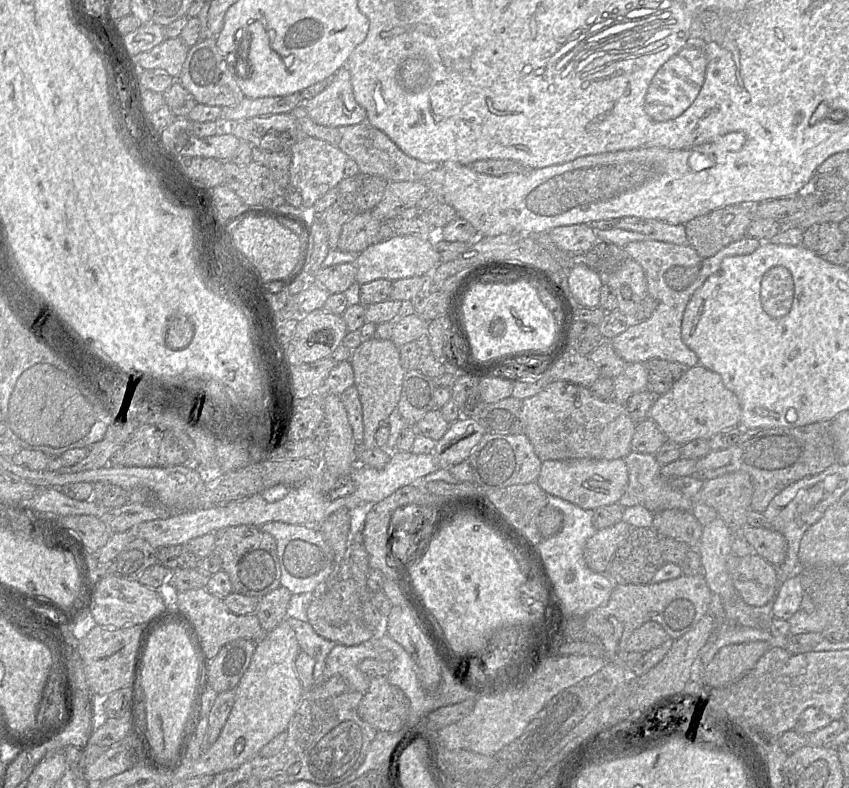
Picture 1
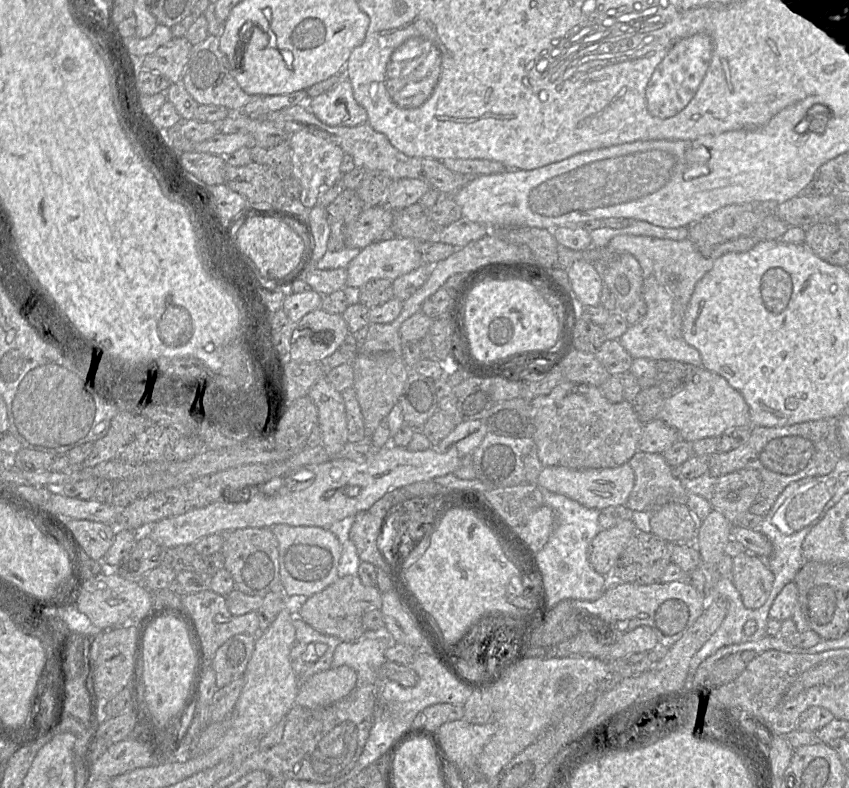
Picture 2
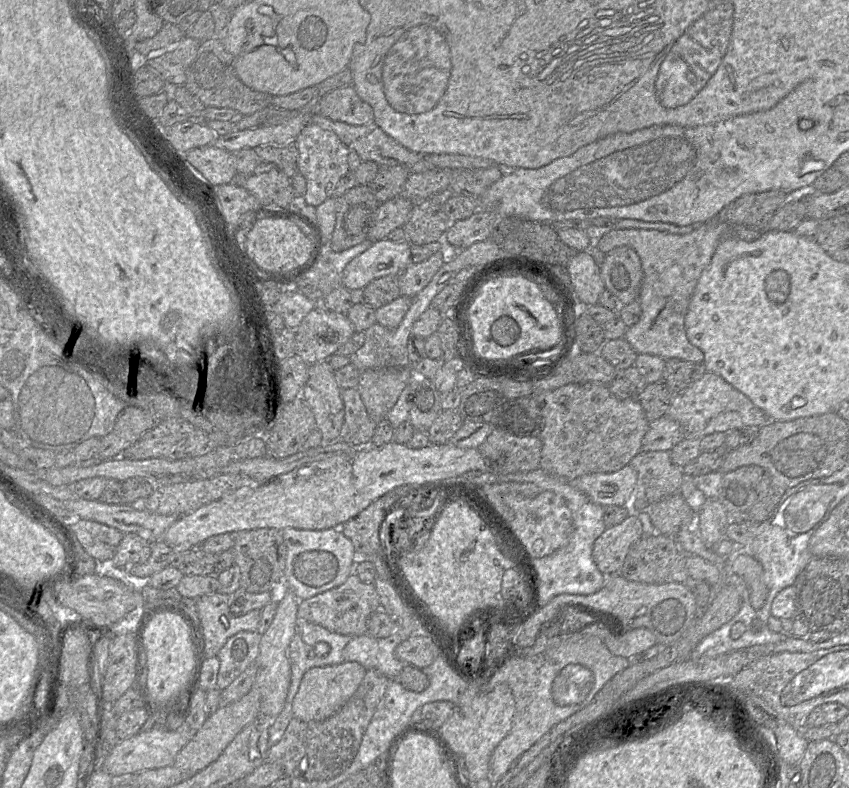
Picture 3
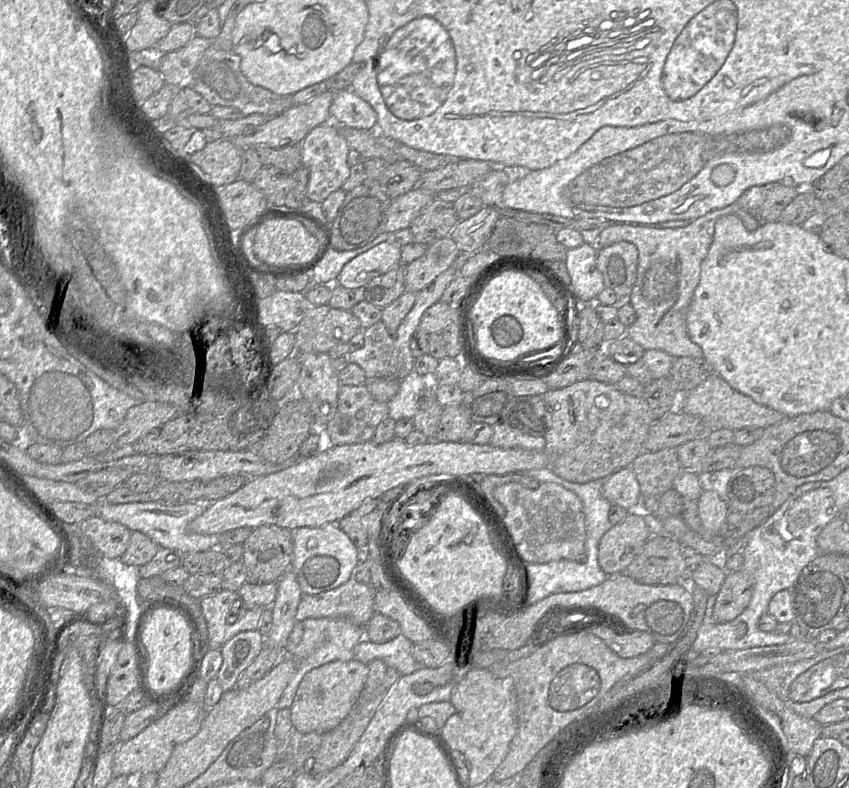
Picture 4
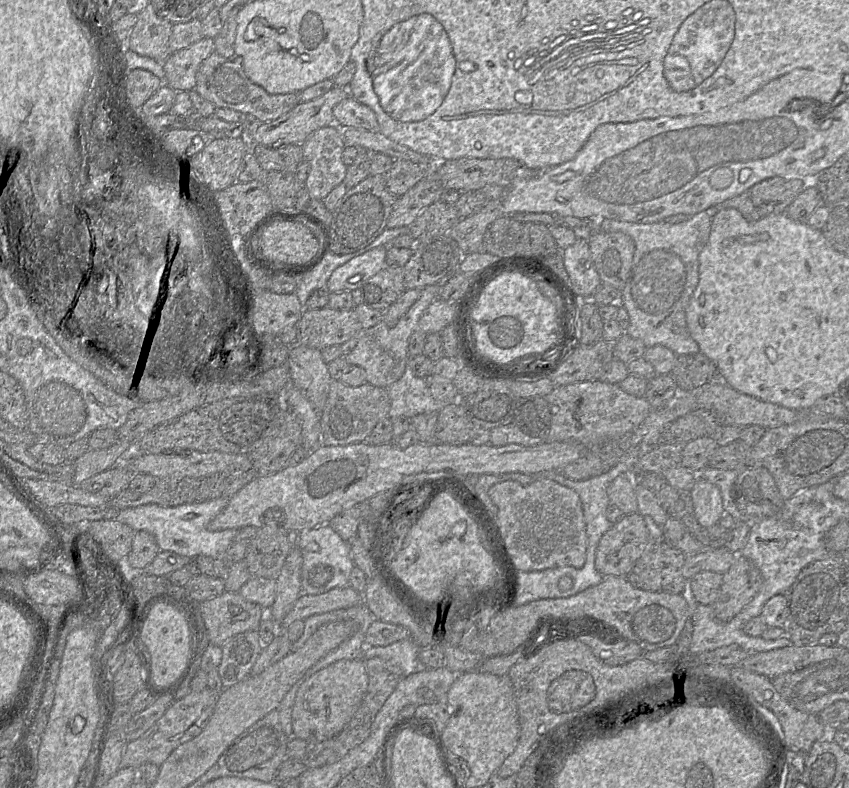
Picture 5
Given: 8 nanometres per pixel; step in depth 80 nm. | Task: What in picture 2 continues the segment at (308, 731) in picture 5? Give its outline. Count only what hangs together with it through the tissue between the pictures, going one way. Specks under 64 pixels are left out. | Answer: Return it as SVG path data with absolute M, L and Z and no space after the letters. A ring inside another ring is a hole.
M346 665L331 667L311 676L299 687L296 705L324 707L346 697L357 686L356 671Z

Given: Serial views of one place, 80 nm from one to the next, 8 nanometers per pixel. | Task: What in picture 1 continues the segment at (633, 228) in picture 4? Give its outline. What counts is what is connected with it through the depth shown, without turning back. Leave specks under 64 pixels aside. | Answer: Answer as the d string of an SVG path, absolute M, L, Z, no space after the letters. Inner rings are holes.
M745 236L709 258L701 258L689 244L677 245L656 240L626 244L625 252L644 270L648 295L657 302L657 307L651 317L643 322L633 322L631 319L630 327L611 340L618 356L627 364L663 359L684 364L688 368L699 365L699 358L684 344L681 337L682 319L691 296L710 275L719 270L725 257L751 254L761 243L758 239Z

